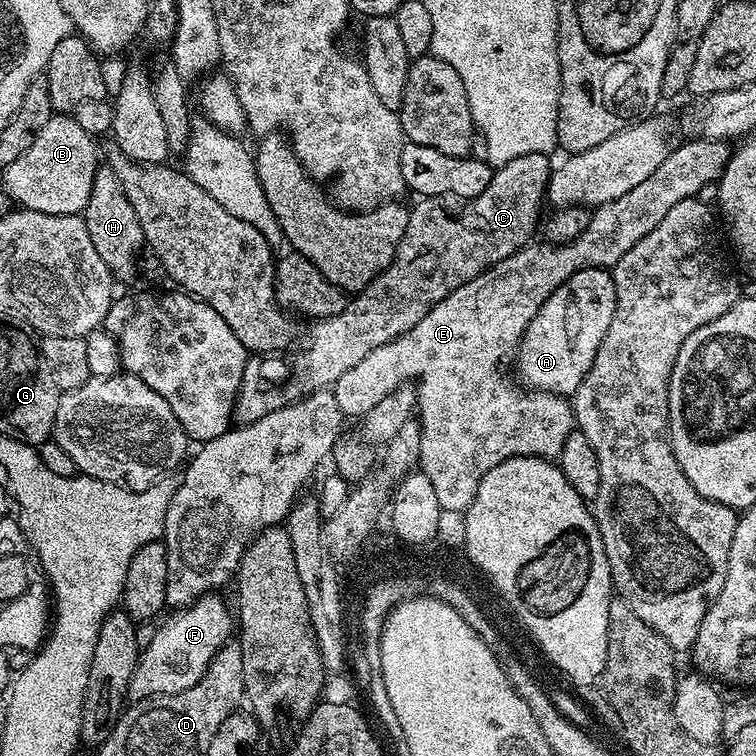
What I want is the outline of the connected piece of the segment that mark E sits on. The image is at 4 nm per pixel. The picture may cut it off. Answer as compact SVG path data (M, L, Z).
M703 138L685 139L685 144L680 144L669 151L668 156L646 178L646 182L638 182L634 190L622 194L609 204L599 205L592 212L590 226L574 238L574 242L565 244L550 244L547 242L529 243L520 248L510 258L498 262L492 268L487 268L478 278L466 282L466 286L458 286L454 294L446 294L418 326L406 330L398 338L370 350L358 366L346 370L342 378L334 385L338 410L346 418L362 418L386 394L398 390L398 386L409 382L416 384L416 406L420 422L420 434L422 444L420 446L419 471L430 478L434 485L434 495L438 497L441 509L445 513L463 513L472 505L474 494L480 485L480 479L494 470L502 462L506 462L515 456L543 456L545 458L559 457L562 450L562 442L574 431L574 417L571 403L565 397L553 396L551 392L538 392L525 390L508 381L508 372L504 367L517 355L520 347L520 339L524 337L526 326L538 314L542 302L566 282L578 270L587 268L607 268L609 270L630 250L630 246L638 246L658 222L666 217L671 209L683 199L699 197L707 184L715 185L728 165L730 148L723 140L705 140Z

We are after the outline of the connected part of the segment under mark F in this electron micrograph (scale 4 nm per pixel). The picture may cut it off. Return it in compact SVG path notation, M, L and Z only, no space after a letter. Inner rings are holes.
M209 594L200 596L189 604L187 608L182 608L171 613L172 617L163 625L157 627L150 646L146 646L140 653L140 663L137 664L134 674L128 683L129 701L151 700L153 696L173 696L182 690L190 690L208 672L208 667L212 664L212 659L224 644L229 643L234 636L234 612L228 609L226 601L220 594Z

